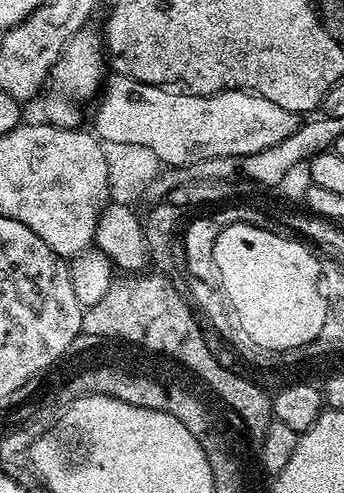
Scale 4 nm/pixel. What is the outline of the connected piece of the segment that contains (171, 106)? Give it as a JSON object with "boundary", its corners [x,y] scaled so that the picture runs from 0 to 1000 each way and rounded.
{"boundary":[[[346,146],[299,168],[288,199],[273,258],[282,274],[314,276],[358,294],[407,292],[436,300],[462,327],[488,337],[547,337],[596,320],[698,320],[735,312],[831,284],[866,254],[840,223],[724,183],[645,183],[634,191],[503,187]]]}

